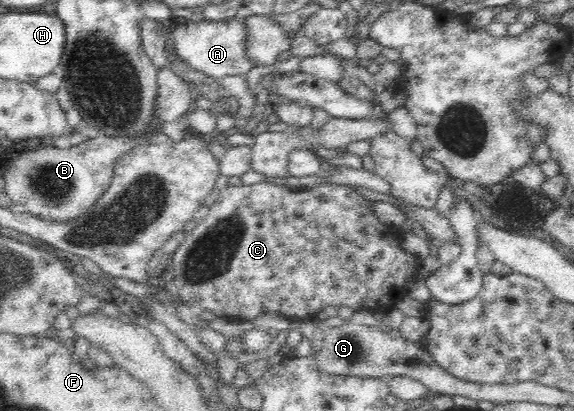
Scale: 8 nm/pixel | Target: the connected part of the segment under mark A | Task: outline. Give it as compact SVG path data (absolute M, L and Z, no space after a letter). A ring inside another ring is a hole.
M232 18L230 20L214 22L204 19L201 21L187 21L185 24L178 25L171 34L172 44L174 46L173 50L178 55L178 58L188 64L190 68L202 72L206 76L212 76L212 78L218 81L238 81L249 70L260 65L252 62L245 53L247 51L245 50L245 42L247 39L245 19Z

